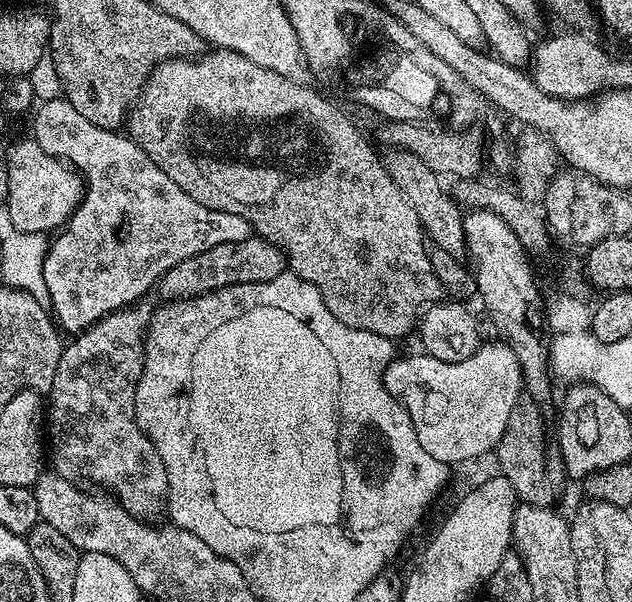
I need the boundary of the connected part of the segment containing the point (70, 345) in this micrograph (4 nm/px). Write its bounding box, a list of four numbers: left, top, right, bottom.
[49,300,167,524]

